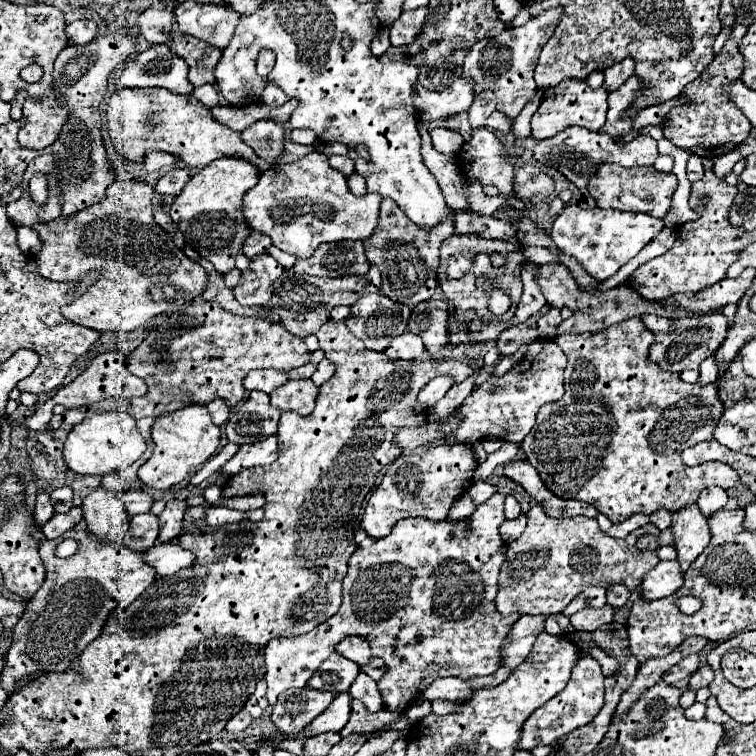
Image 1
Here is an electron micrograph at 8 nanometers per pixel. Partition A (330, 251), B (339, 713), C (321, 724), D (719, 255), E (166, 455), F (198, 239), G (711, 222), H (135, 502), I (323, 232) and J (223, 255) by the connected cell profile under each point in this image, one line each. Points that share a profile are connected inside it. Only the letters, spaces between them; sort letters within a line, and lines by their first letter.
A
B C
D G
E
F J
H
I

